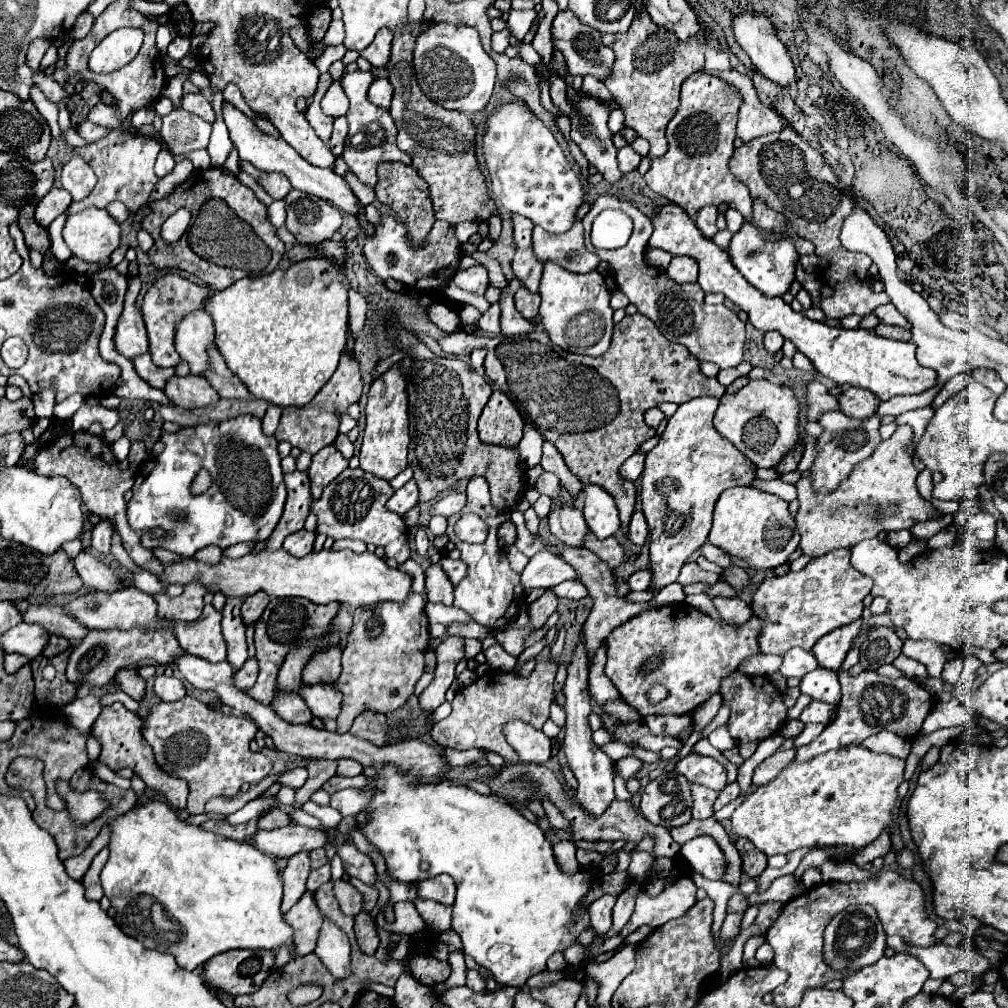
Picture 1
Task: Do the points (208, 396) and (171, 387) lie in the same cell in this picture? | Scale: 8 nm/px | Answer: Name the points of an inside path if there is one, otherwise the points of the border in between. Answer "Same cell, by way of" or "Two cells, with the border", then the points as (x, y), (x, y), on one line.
Same cell, by way of (184, 398)

